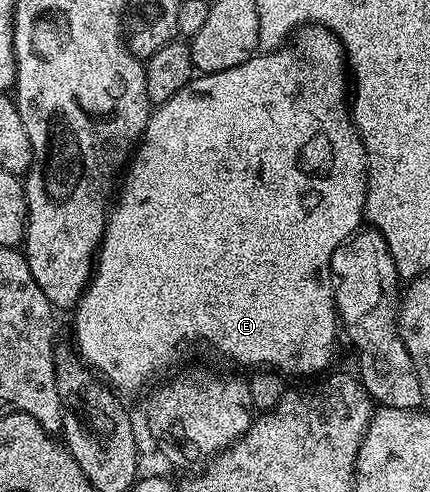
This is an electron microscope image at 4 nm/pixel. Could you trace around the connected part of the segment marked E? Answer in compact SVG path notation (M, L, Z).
M302 26L295 35L296 42L298 55L292 54L289 48L258 52L235 68L194 76L186 86L179 88L179 92L175 92L175 96L171 96L171 100L150 113L147 128L128 163L119 197L109 211L93 277L71 314L73 338L77 341L75 349L81 361L96 371L114 391L122 395L139 393L156 374L163 373L172 362L179 361L185 349L196 342L210 346L215 353L230 358L237 366L268 368L282 376L321 376L330 369L328 366L332 364L333 353L337 350L339 319L337 301L333 298L333 269L329 265L335 248L362 229L369 172L365 165L365 149L347 105L347 94L345 98L347 59L341 41L322 26Z

